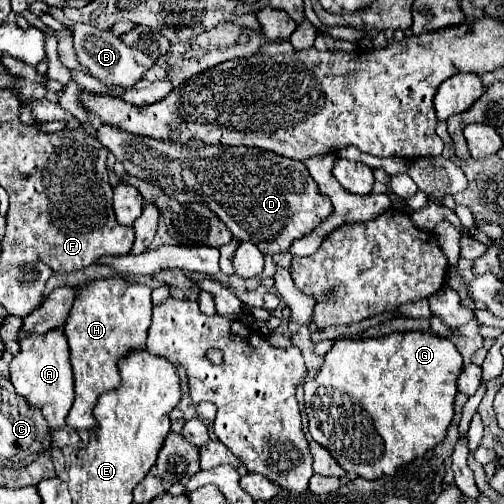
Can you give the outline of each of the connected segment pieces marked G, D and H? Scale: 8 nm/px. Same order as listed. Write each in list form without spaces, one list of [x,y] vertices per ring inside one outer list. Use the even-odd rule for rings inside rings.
[[[408,331],[408,333],[390,333],[390,335],[384,335],[384,337],[358,339],[358,341],[336,339],[332,349],[324,355],[324,363],[322,363],[318,375],[310,381],[304,381],[304,385],[302,385],[304,387],[304,399],[306,399],[304,407],[306,407],[306,415],[308,415],[310,435],[316,443],[320,443],[324,449],[328,449],[328,453],[338,461],[338,465],[350,475],[358,475],[358,477],[366,477],[366,479],[378,479],[382,475],[392,475],[396,471],[396,467],[400,467],[404,463],[410,463],[416,457],[420,457],[424,445],[426,445],[426,451],[428,451],[444,439],[446,429],[448,429],[448,425],[454,417],[454,397],[458,393],[456,381],[458,381],[460,371],[462,371],[462,355],[458,353],[456,345],[450,339],[436,337],[434,333]]]
[[[110,125],[98,127],[98,141],[116,155],[116,159],[124,165],[124,169],[130,175],[156,185],[168,197],[180,203],[198,201],[206,205],[214,215],[218,215],[218,219],[230,229],[230,233],[238,241],[252,241],[264,255],[288,251],[296,239],[308,235],[334,211],[330,199],[318,193],[316,181],[312,179],[312,175],[308,173],[302,161],[286,159],[270,151],[262,151],[254,147],[218,147],[216,145],[216,147],[204,147],[202,151],[194,151],[194,155],[190,155],[190,151],[182,151],[182,147],[174,147],[174,143],[134,135]]]
[[[122,277],[94,279],[78,287],[74,303],[64,323],[64,335],[70,347],[70,365],[74,373],[74,405],[66,423],[72,429],[94,429],[92,409],[98,397],[118,387],[116,363],[126,353],[144,347],[152,321],[152,289],[142,283],[128,283]]]

